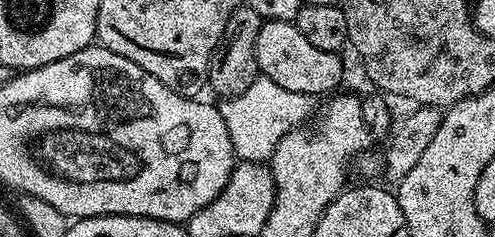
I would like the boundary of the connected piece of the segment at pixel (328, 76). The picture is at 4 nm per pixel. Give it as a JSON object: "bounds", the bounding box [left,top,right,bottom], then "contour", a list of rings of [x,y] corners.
{"bounds":[255,20,345,98],"contour":[[[267,20],[264,21],[259,30],[259,38],[255,38],[255,58],[257,59],[257,71],[260,75],[271,78],[271,82],[276,82],[278,86],[283,86],[283,90],[295,90],[295,94],[307,94],[314,98],[320,98],[324,92],[332,93],[334,90],[332,88],[337,88],[341,84],[341,79],[345,76],[345,64],[340,59],[342,58],[336,52],[328,52],[327,50],[319,50],[315,46],[311,46],[311,42],[307,42],[307,38],[303,38],[303,34],[299,34],[296,23],[287,20]]]}

